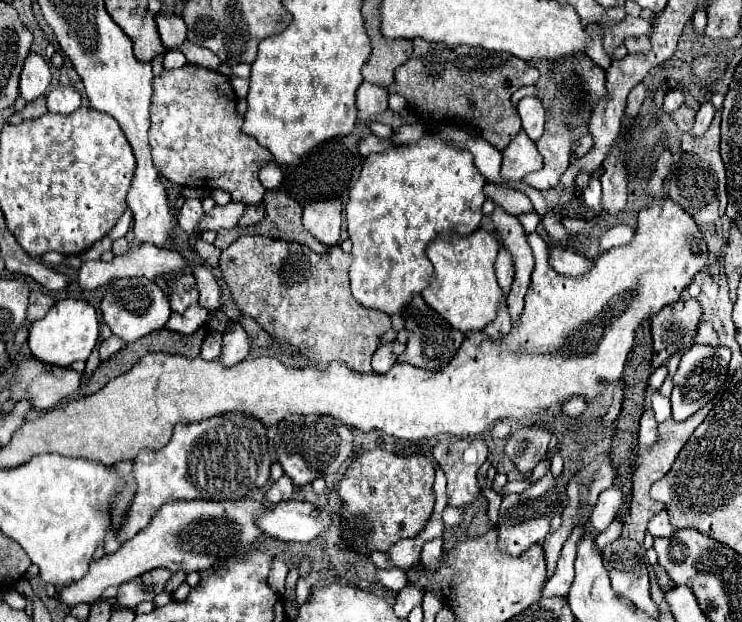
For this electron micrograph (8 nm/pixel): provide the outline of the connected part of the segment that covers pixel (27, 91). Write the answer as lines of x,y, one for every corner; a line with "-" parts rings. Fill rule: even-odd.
29,53
23,65
23,73
21,73
21,97
25,97
27,101
37,99
39,95
47,93
47,87
51,83
51,67
49,63
37,55
37,53

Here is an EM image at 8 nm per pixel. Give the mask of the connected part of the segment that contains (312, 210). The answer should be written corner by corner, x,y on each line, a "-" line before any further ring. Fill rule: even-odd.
341,199
317,201
309,203
303,209
303,227
315,235
315,239
323,245
335,245
341,235
343,223
343,205

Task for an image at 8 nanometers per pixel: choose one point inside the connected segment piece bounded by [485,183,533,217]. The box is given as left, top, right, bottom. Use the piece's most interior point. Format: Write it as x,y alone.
516,203

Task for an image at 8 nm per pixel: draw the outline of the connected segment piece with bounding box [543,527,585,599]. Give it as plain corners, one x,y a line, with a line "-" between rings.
575,527
571,537
567,539
563,551
561,551
561,557
559,557
559,563
557,563
557,569
553,573
553,577
549,577
549,581
545,583
543,587
543,595
553,599
553,597
567,597
569,595
569,589
573,585
573,577
575,577
575,571
573,571
573,565
575,565
575,547
577,547
577,539
583,535
583,527

